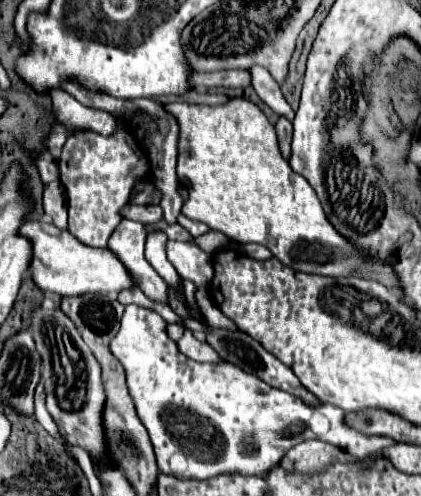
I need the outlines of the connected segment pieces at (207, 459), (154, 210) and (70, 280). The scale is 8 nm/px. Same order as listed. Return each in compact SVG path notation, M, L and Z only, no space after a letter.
M129 304L121 318L121 328L111 342L111 352L125 366L129 394L135 402L139 420L149 432L151 444L155 448L157 466L161 474L175 476L181 480L209 480L221 474L241 474L241 476L265 476L279 466L283 456L303 440L323 440L351 456L367 456L367 452L381 452L395 446L397 440L389 436L367 436L353 430L345 422L345 414L331 406L307 406L293 394L279 388L271 388L257 376L235 368L235 364L201 364L187 358L175 340L169 338L167 322L151 308Z
M129 204L127 212L123 212L123 218L131 218L131 220L139 220L143 224L157 224L163 216L163 208L161 206L137 206L137 204Z
M27 220L21 228L23 236L33 242L31 272L35 284L45 292L57 292L61 296L81 294L119 294L123 290L137 288L137 282L125 268L125 264L109 248L91 248L81 244L67 228L61 230L55 224Z

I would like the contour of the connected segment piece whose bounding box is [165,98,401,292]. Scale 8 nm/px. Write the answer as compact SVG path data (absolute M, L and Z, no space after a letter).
M233 98L223 106L201 106L189 102L173 102L165 106L179 122L179 158L177 158L177 178L189 188L189 200L183 204L183 214L191 220L207 224L211 230L219 230L235 242L241 244L261 244L271 250L271 254L293 270L321 276L357 276L377 280L383 286L401 292L399 276L395 266L379 256L369 256L349 238L339 234L327 220L323 206L307 180L293 172L279 150L275 126L267 120L263 110L243 98Z

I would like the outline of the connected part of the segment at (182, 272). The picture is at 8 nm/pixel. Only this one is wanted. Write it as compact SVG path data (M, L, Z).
M171 242L167 244L167 258L181 278L191 280L197 288L205 288L214 276L212 257L199 250L195 244Z

